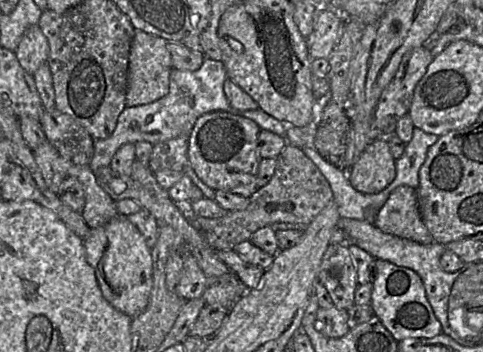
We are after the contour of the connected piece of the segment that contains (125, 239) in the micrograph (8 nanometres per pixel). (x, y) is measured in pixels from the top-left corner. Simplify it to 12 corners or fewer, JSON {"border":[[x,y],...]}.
{"border":[[117,214],[90,228],[87,262],[104,298],[132,318],[149,302],[153,259]]}

